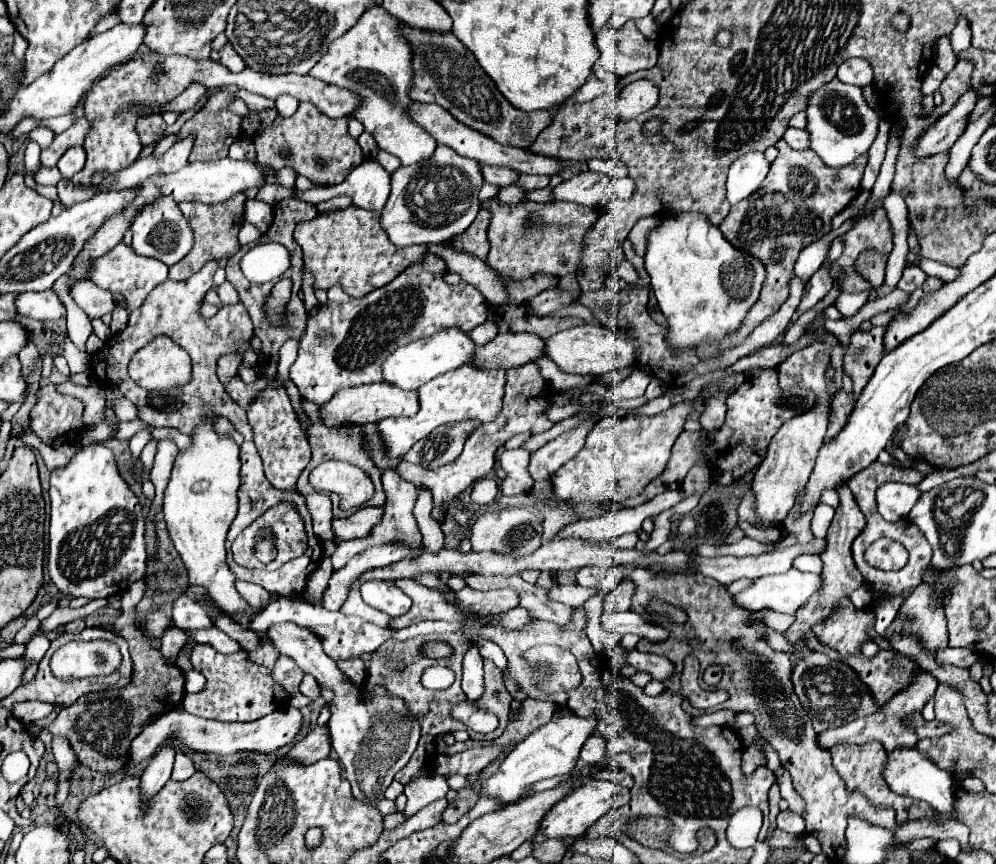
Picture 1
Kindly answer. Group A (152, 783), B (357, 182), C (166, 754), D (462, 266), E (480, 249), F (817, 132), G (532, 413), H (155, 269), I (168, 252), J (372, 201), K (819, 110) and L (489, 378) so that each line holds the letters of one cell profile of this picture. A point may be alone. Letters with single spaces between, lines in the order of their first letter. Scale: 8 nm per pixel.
A C
B J
D
E
F K
G
H
I
L

